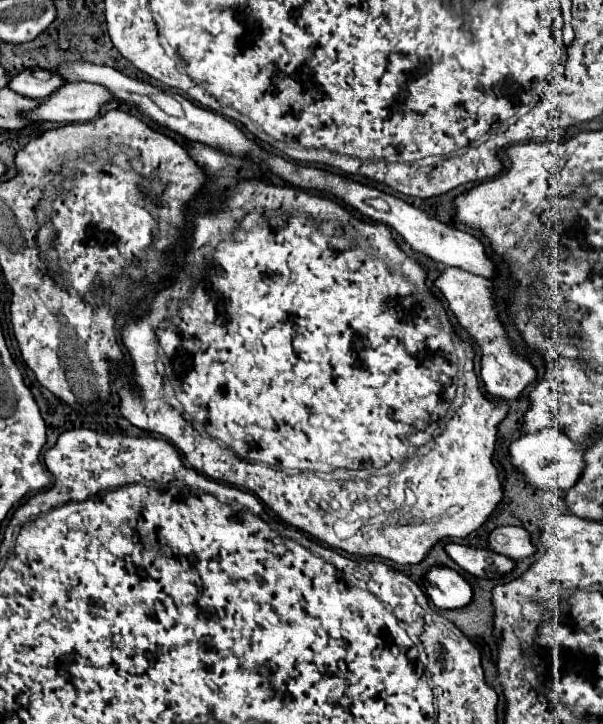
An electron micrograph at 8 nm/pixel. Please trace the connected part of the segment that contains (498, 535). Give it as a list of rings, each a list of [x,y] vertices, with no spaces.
[[[499,526],[499,528],[495,528],[489,534],[487,544],[489,544],[489,550],[505,554],[513,560],[531,556],[535,552],[535,548],[531,544],[531,538],[529,538],[529,532],[523,530],[523,528],[517,528],[517,526]]]

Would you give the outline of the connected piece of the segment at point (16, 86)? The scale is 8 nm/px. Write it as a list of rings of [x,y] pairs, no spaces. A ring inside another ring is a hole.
[[[29,68],[29,70],[23,70],[17,76],[13,76],[11,82],[7,84],[7,88],[21,96],[27,96],[27,98],[47,98],[61,84],[65,84],[65,82],[55,72],[45,70],[45,68]]]

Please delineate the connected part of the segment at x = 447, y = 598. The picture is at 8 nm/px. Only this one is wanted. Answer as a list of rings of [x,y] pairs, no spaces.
[[[431,566],[425,578],[433,582],[427,594],[437,608],[463,608],[471,602],[471,586],[459,572],[447,566]]]

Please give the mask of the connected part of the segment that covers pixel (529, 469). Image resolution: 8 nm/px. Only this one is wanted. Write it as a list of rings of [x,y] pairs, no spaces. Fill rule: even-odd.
[[[543,428],[537,434],[521,436],[509,446],[509,464],[521,472],[527,484],[539,490],[569,490],[583,470],[583,450],[571,442],[561,428]]]

